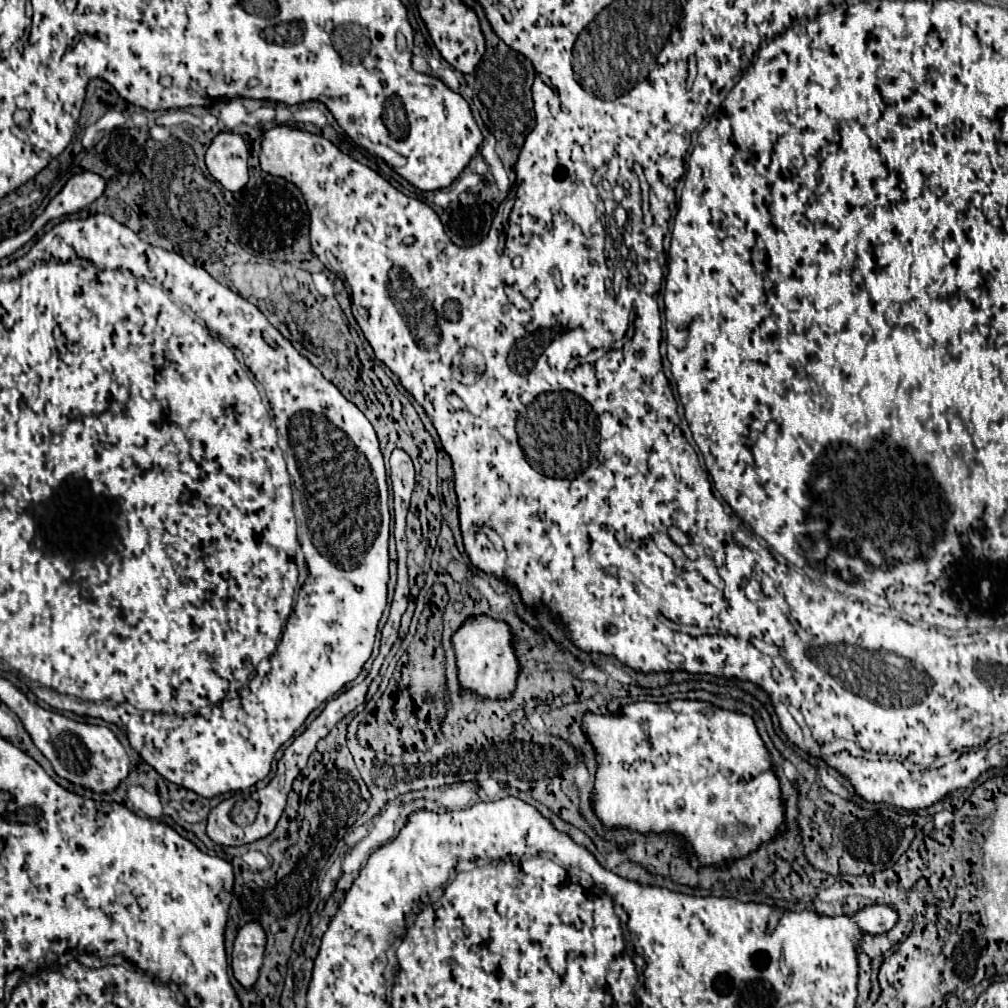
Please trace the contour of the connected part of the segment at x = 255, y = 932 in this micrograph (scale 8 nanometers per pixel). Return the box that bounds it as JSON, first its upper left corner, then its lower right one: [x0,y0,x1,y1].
[233,921,265,989]

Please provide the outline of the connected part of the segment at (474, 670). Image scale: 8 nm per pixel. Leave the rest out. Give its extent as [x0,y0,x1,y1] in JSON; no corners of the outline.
[451,613,519,699]

